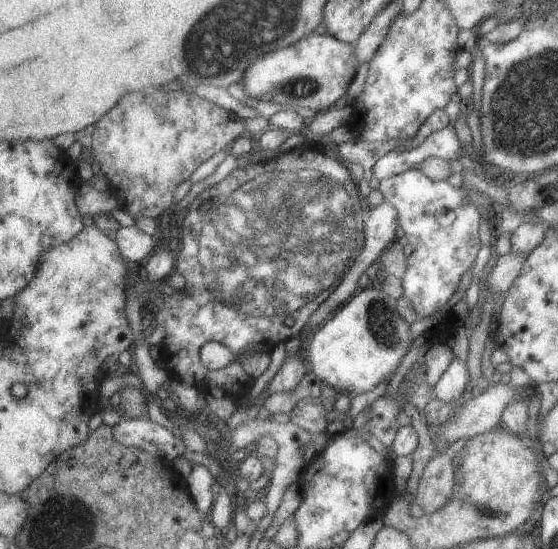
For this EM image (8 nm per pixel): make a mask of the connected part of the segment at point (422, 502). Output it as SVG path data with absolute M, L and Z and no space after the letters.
M455 439L444 453L432 456L422 470L414 501L424 514L434 513L451 497L454 480L454 467L451 457L464 449L466 439Z

